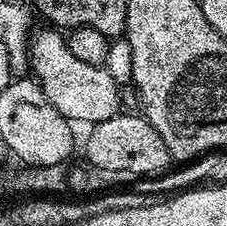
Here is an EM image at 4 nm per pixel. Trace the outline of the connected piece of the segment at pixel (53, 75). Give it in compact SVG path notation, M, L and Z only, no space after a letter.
M44 27L38 33L30 41L30 69L35 80L39 81L46 99L50 99L50 103L62 116L73 123L95 123L115 117L121 112L121 86L116 85L105 68L82 63L82 59L74 59L63 32Z

